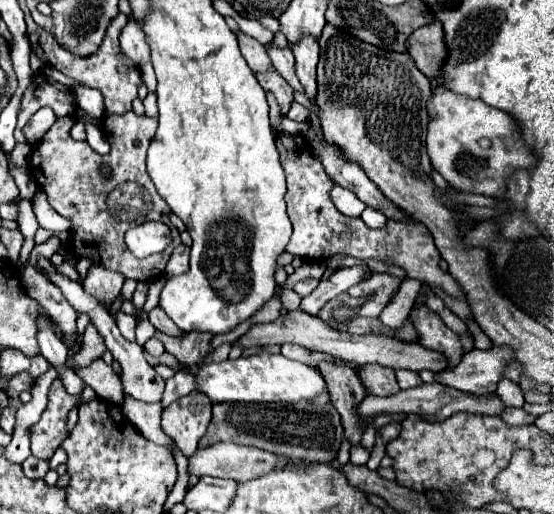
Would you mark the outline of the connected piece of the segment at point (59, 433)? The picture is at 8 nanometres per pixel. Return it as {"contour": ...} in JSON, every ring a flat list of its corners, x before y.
{"contour":[[53,380,49,388,47,410,41,414,39,422,31,428,31,454,49,460,53,452,61,446,67,436,65,422,69,410,79,402,79,396,69,396,61,380]]}

